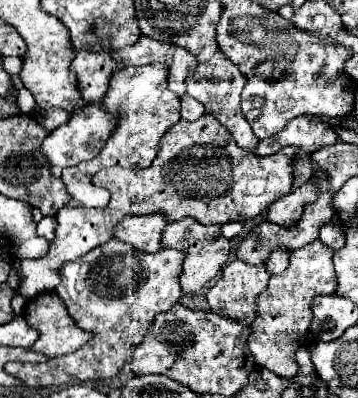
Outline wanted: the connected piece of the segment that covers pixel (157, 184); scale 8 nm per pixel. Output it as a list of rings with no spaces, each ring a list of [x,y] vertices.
[[[204,114],[194,122],[180,120],[170,132],[166,132],[158,156],[146,170],[110,166],[93,176],[94,186],[106,188],[112,196],[106,208],[64,206],[58,210],[58,228],[50,252],[44,258],[20,261],[20,286],[16,294],[30,300],[38,294],[52,292],[60,284],[58,270],[66,260],[76,260],[92,248],[108,242],[114,224],[132,214],[158,212],[166,216],[166,222],[178,222],[190,216],[204,226],[222,226],[232,220],[256,218],[262,210],[274,204],[274,200],[290,192],[290,164],[298,152],[298,148],[282,148],[282,152],[270,156],[256,156],[252,150],[238,148],[230,132],[226,132],[214,116]]]

